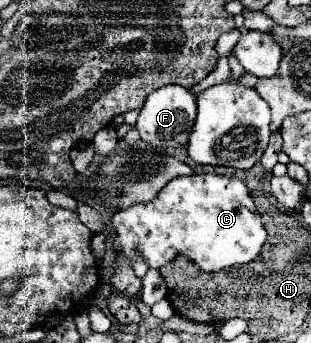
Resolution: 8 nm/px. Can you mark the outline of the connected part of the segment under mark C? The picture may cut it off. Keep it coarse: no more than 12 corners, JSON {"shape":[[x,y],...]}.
{"shape":[[179,176],[117,212],[115,248],[217,272],[267,238],[233,176]]}

